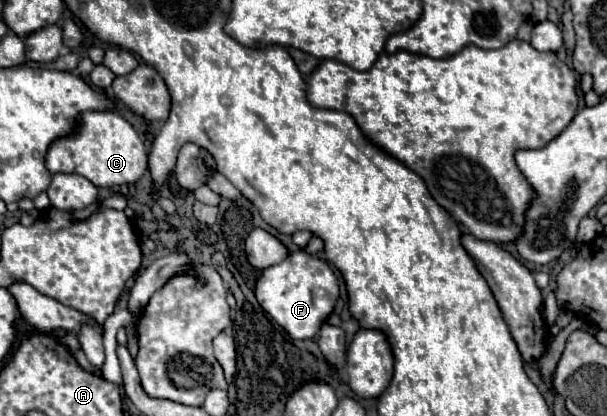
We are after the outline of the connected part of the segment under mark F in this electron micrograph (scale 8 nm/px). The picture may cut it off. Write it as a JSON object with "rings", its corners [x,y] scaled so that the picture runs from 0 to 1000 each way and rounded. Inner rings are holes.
{"rings":[[[493,599],[463,632],[446,637],[433,651],[420,690],[420,714],[433,748],[443,752],[443,762],[456,772],[479,815],[516,815],[552,738],[552,724],[558,714],[558,671],[539,627]]]}

